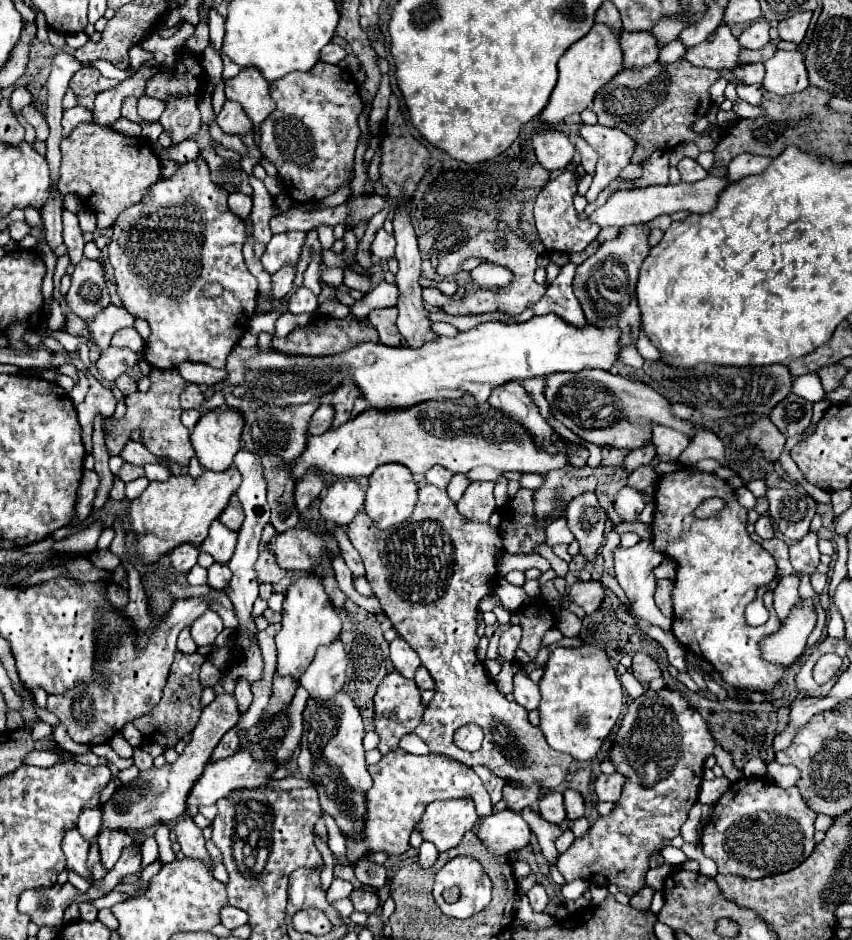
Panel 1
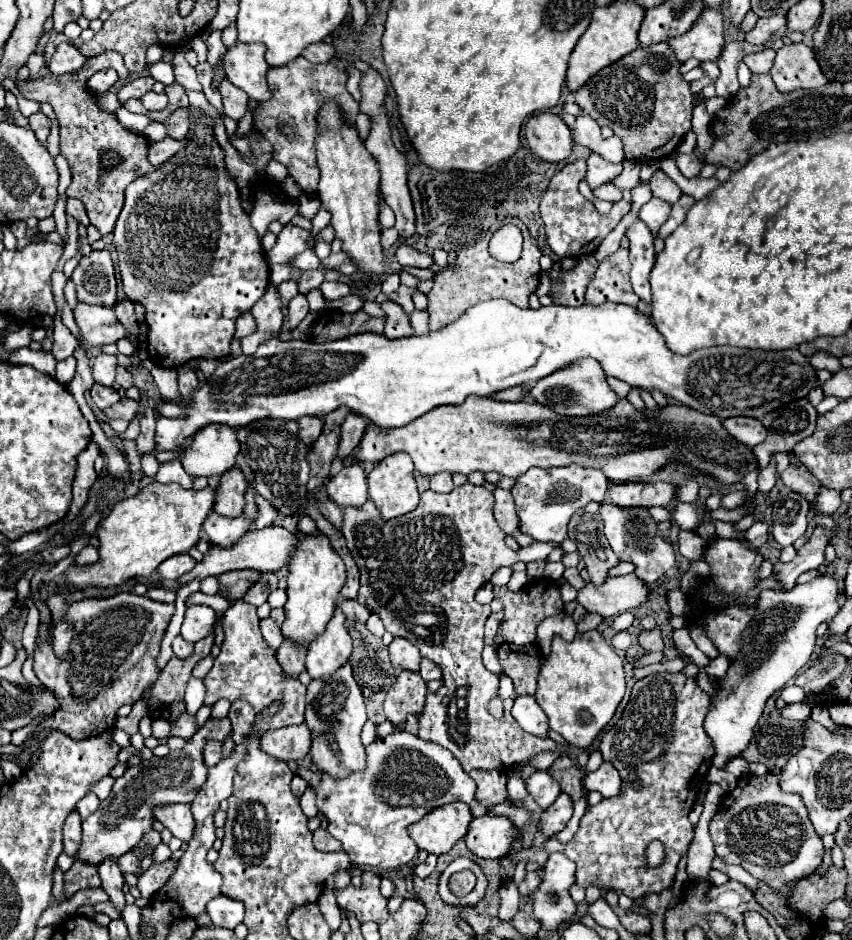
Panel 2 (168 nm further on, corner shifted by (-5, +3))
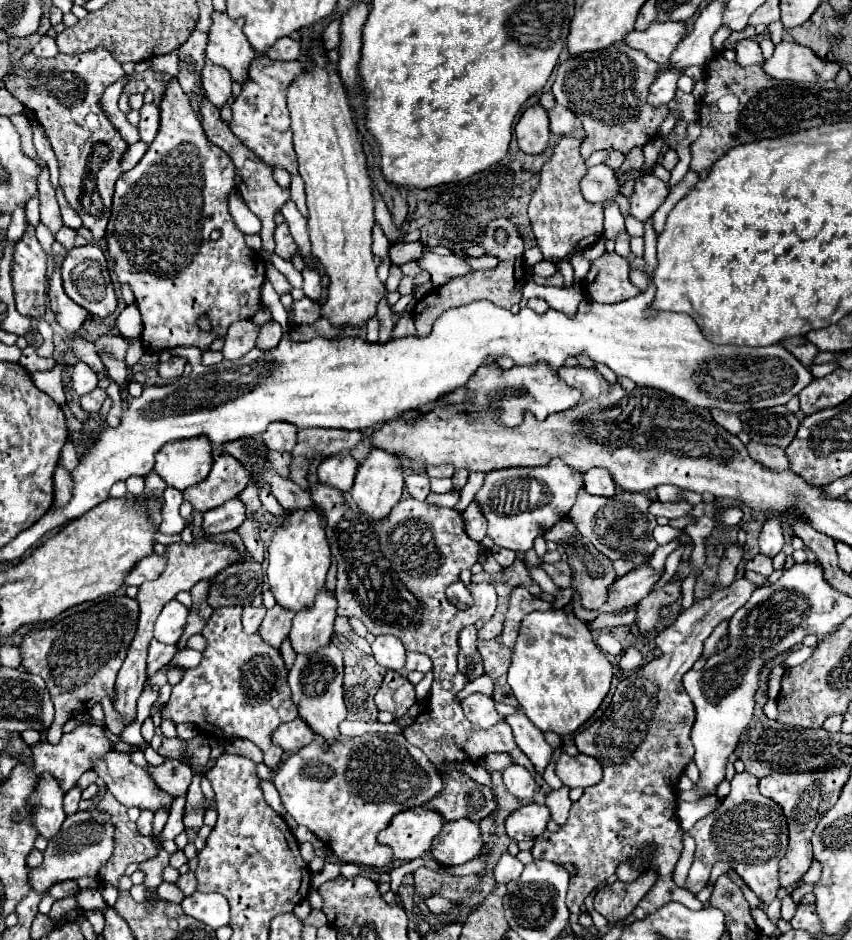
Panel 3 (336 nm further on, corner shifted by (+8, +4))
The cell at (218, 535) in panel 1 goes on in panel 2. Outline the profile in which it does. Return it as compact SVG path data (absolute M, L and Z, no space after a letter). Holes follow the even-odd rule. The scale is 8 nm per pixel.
M210 513L204 521L204 531L210 537L210 543L220 547L230 547L236 539L240 539L254 521L248 521L248 517L220 517L218 513Z

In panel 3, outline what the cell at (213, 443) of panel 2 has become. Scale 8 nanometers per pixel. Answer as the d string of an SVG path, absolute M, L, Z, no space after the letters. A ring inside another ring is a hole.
M207 436L195 440L173 440L159 450L155 456L155 472L173 488L185 490L199 484L213 466L211 442Z

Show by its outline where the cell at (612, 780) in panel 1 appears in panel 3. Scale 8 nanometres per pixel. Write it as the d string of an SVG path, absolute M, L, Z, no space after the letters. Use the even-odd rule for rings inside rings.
M561 754L557 760L555 774L561 778L561 782L569 788L589 788L601 782L603 770L601 764L585 754L579 754L577 758L571 758L569 754Z

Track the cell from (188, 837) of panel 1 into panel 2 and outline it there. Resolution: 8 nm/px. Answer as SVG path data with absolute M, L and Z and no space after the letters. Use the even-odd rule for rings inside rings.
M164 805L164 809L156 809L156 819L170 829L174 837L182 841L192 839L194 817L190 813L190 805Z

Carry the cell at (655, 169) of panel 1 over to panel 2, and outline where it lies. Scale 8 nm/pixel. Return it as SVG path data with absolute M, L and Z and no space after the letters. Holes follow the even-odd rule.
M660 169L652 175L650 187L652 187L652 195L654 197L658 197L658 199L662 199L662 201L666 201L670 205L676 203L680 199L680 195L682 195L680 187L664 171L660 171Z

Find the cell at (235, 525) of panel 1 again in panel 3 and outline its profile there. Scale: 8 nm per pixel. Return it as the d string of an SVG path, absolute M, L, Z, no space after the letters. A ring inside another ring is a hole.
M215 448L213 468L209 476L203 482L187 488L183 496L193 504L195 512L203 514L211 508L225 504L231 498L237 498L247 486L247 482L249 482L249 476L243 470L243 466L233 456L227 456L225 452Z

